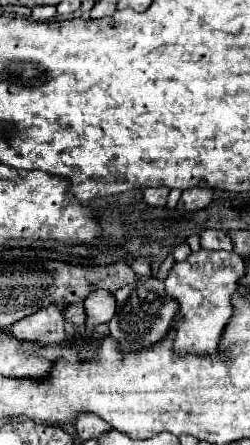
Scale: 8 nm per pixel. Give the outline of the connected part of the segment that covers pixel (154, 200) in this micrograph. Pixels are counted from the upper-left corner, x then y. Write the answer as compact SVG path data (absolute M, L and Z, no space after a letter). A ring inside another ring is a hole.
M144 189L144 201L150 205L150 207L166 207L166 197L168 197L168 189Z

